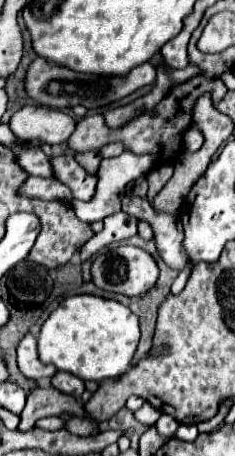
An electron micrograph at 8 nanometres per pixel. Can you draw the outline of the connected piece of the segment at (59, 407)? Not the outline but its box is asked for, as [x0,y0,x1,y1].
[18,387,86,431]

